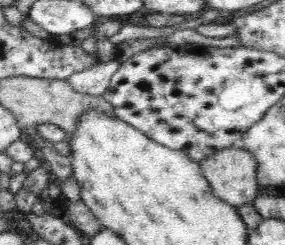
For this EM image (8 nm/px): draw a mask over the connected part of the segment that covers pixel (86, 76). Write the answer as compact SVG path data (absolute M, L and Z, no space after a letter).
M118 59L97 63L90 68L73 74L67 79L67 83L71 84L74 91L91 96L103 96L119 66Z

